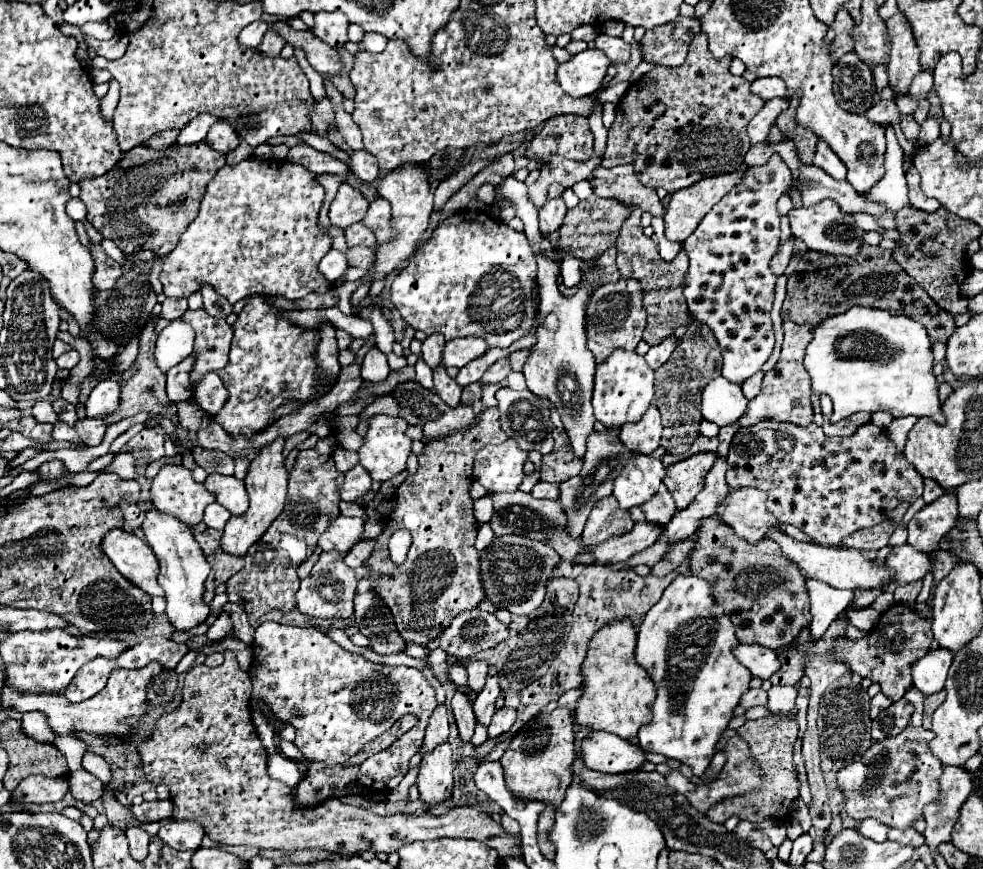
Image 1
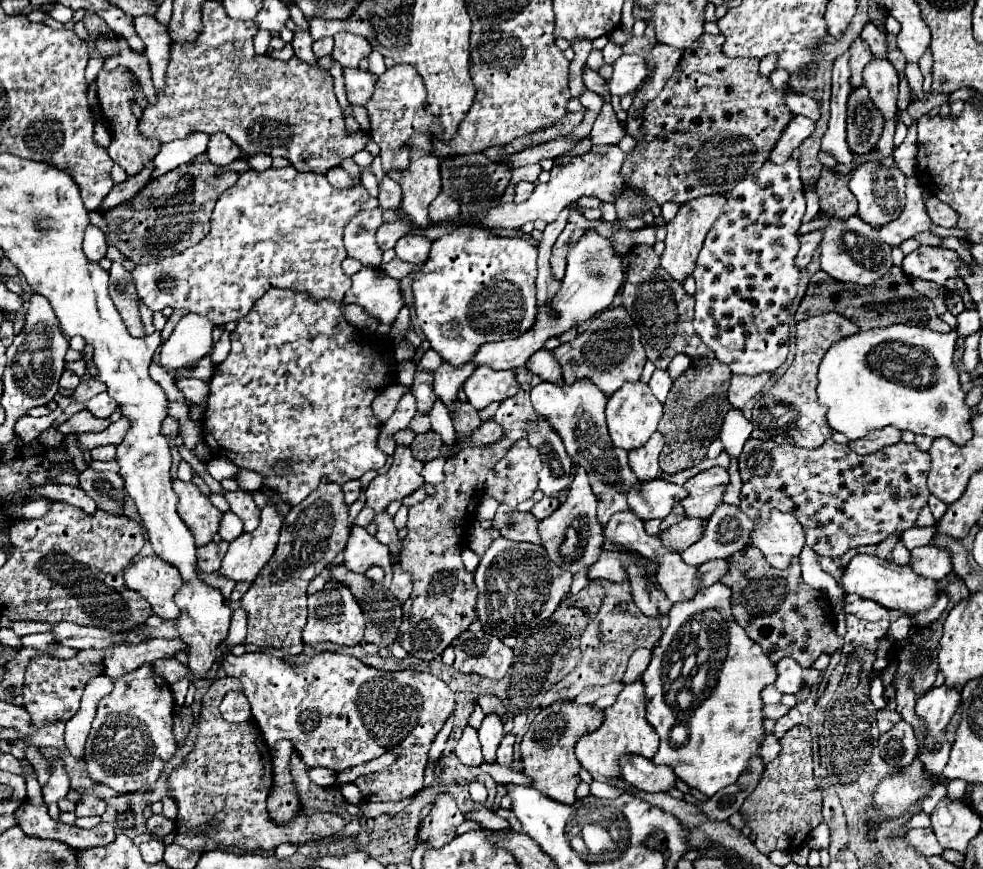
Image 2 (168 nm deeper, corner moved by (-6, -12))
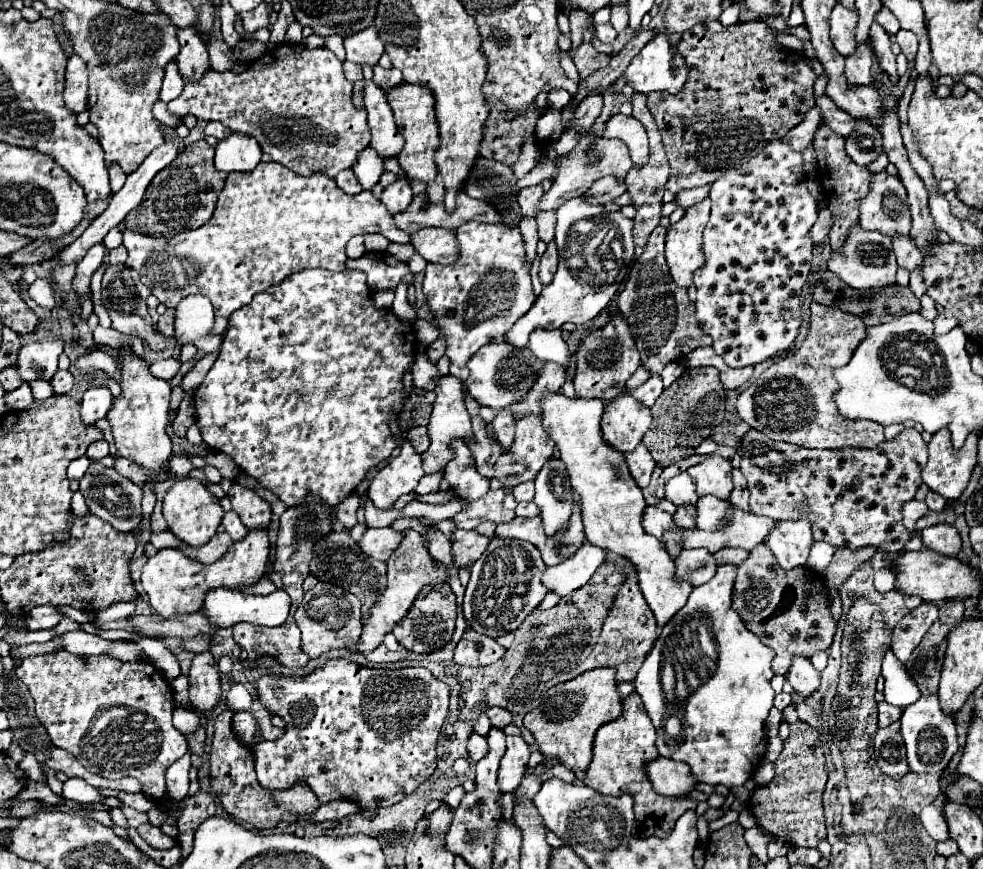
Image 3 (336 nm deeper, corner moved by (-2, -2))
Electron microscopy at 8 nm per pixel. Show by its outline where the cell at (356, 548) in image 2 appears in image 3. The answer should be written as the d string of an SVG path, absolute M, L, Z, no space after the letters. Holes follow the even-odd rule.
M367 528L359 546L367 556L387 562L389 556L399 548L401 540L403 534L395 532L393 528Z

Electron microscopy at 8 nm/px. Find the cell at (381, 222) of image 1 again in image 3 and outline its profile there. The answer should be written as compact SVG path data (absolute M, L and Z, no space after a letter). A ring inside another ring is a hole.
M423 228L411 234L411 244L427 262L435 264L455 264L459 258L459 244L453 230Z

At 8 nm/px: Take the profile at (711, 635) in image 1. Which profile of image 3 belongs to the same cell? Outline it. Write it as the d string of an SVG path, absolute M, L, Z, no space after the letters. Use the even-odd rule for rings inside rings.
M723 564L717 568L713 580L703 586L697 586L689 602L683 610L679 610L671 622L663 626L661 638L655 642L653 650L647 654L637 678L635 690L643 698L643 704L649 712L657 728L657 750L661 756L685 762L691 766L693 776L699 782L717 786L723 784L727 788L745 784L757 770L763 754L761 744L765 744L765 718L773 708L775 692L771 688L771 660L775 652L767 648L747 626L741 622L739 614L731 606L733 582L735 582L735 564ZM663 660L669 660L677 672L677 688L675 688L675 702L665 698L661 688L661 668Z

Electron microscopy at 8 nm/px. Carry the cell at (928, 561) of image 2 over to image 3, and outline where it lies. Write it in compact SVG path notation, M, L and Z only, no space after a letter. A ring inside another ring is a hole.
M937 524L921 532L925 548L945 554L945 556L957 556L961 552L961 536L951 524Z

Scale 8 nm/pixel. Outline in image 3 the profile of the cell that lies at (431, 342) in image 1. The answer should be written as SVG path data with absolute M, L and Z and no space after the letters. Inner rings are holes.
M443 376L435 388L437 400L433 404L433 412L431 412L431 420L429 420L429 438L431 438L431 446L421 454L423 456L423 470L425 474L435 474L445 470L447 462L455 458L455 452L451 450L451 440L459 438L465 444L473 442L473 430L471 430L471 418L469 412L465 408L463 402L463 384L461 380L455 380L455 376Z

